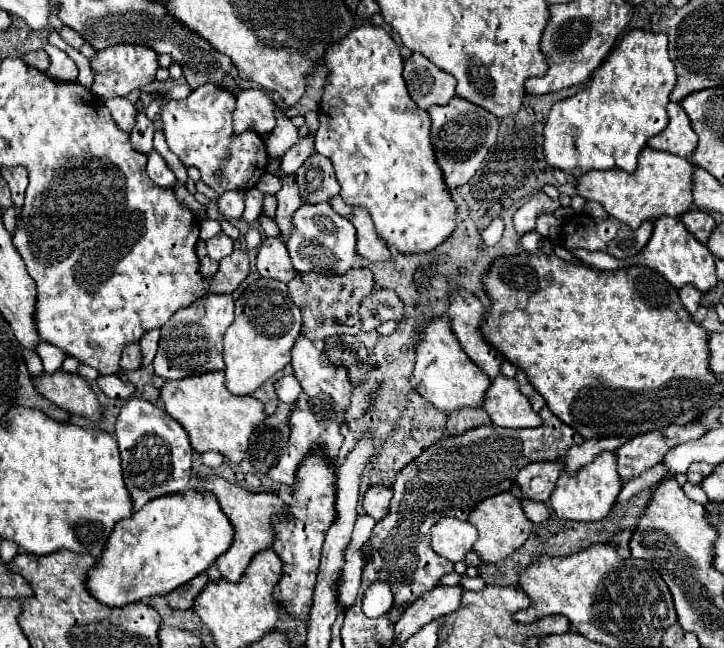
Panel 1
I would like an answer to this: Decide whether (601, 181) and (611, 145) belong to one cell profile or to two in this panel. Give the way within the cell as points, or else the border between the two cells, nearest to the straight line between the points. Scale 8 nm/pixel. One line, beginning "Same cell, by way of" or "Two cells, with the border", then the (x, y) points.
Two cells, with the border (575, 181), (592, 170), (608, 171), (620, 169), (634, 173), (638, 167), (638, 156), (647, 145)

